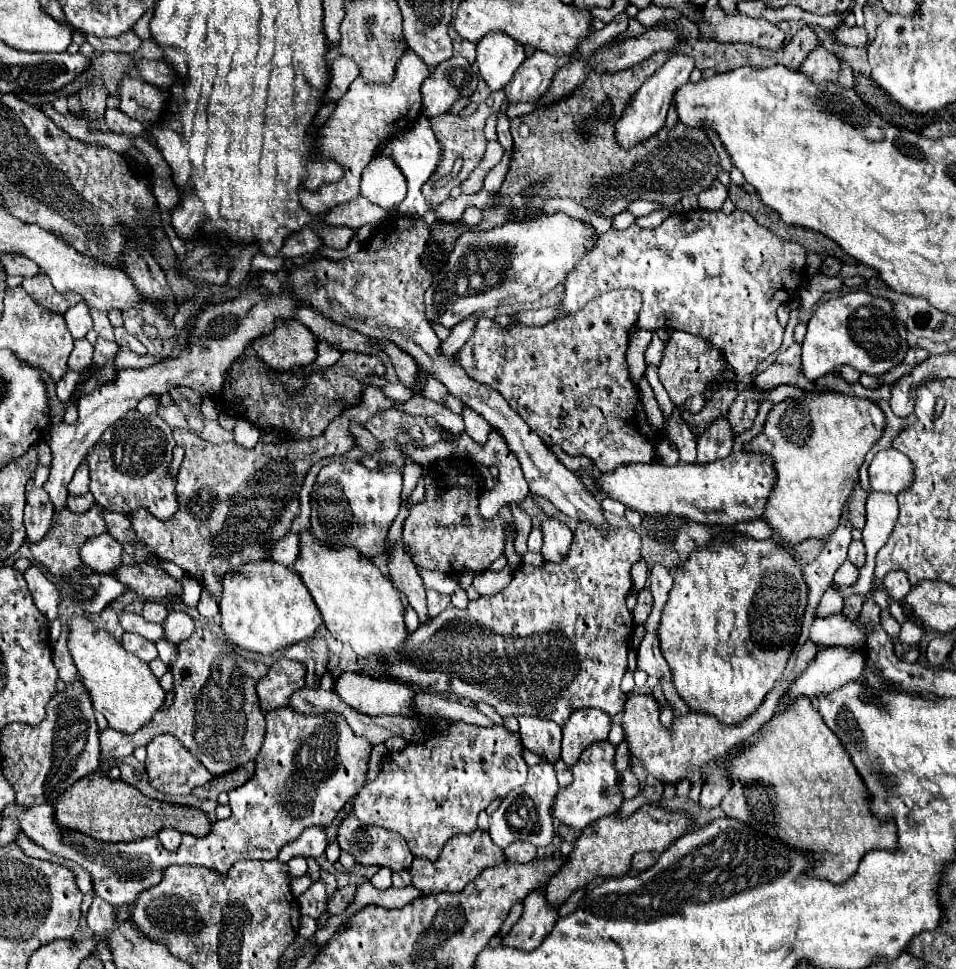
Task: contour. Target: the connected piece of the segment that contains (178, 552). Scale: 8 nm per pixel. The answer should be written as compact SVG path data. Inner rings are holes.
M367 386L365 400L353 408L347 408L317 438L283 440L277 444L259 442L255 448L245 450L233 442L211 444L191 430L175 428L173 440L177 442L177 446L183 446L183 450L185 450L185 458L183 458L183 464L181 464L181 470L177 476L177 502L179 502L177 514L169 520L157 520L151 512L145 512L145 508L141 508L141 510L131 514L133 530L139 536L139 540L143 542L143 546L147 548L147 556L151 560L175 562L179 568L183 568L185 574L195 578L203 590L209 590L209 594L213 598L219 598L221 596L221 580L227 572L235 572L239 566L249 564L249 562L269 560L269 544L273 544L273 540L281 540L281 536L285 536L289 532L293 518L299 514L299 492L301 492L301 486L303 486L303 480L305 480L309 468L323 458L331 458L331 456L339 456L339 454L349 452L355 446L355 440L353 440L353 434L349 432L349 428L353 424L365 426L373 418L373 414L377 414L381 410L391 410L391 408L395 408L403 414L409 414L409 416L431 416L439 422L439 426L443 426L445 430L449 430L453 434L467 432L479 446L485 444L487 434L491 430L491 426L485 422L485 418L475 414L471 408L463 410L463 420L465 420L465 428L463 428L461 416L455 416L451 410L443 408L441 404L435 404L419 394L407 402L395 402L395 400L387 398L379 386Z

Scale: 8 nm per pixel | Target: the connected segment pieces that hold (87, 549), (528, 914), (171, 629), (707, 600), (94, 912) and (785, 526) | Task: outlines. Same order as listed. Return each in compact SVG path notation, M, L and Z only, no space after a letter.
M101 534L93 540L85 540L81 546L81 562L93 572L109 572L121 564L123 546L109 534Z
M533 890L525 896L525 910L511 932L501 940L501 946L513 946L517 950L535 950L545 936L553 930L557 920L557 910L545 904L543 890Z
M171 612L163 622L165 640L171 644L179 644L193 634L193 620L185 612Z
M725 534L723 540L713 540L713 544L709 548L699 548L695 550L687 562L683 562L675 572L673 572L673 590L669 592L669 600L665 604L665 612L661 618L661 626L659 626L659 640L661 640L661 650L663 656L671 668L673 674L673 686L677 690L677 694L683 698L683 702L689 706L689 710L693 712L705 712L709 716L715 716L721 724L725 726L737 726L741 724L741 720L749 718L749 714L753 714L757 710L757 706L761 706L763 698L767 696L767 692L775 686L775 682L781 678L787 658L791 656L791 648L795 644L795 640L801 634L801 622L803 622L803 610L807 604L807 586L803 582L803 574L801 574L801 564L797 560L793 560L793 556L781 548L775 538L769 540L753 540L749 536L741 536L741 534Z
M93 898L93 904L89 908L87 914L87 924L95 934L101 932L109 932L109 928L113 928L113 906L107 904L101 898Z
M819 392L813 398L807 396L801 400L785 400L773 406L763 426L763 432L747 442L745 450L767 454L773 458L777 478L761 520L771 526L771 530L777 534L779 544L783 544L785 548L793 548L801 540L825 540L825 536L835 532L841 520L843 504L859 478L859 466L863 464L865 454L871 450L871 446L881 438L883 426L885 416L873 400L837 392Z

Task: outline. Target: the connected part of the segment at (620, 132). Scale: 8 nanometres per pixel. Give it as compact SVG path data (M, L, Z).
M671 56L669 62L659 70L655 72L639 90L637 94L633 96L629 108L623 112L621 120L617 122L617 142L623 146L623 148L631 148L643 140L647 140L649 136L657 134L661 130L661 126L665 124L665 116L667 116L667 110L671 106L671 100L673 100L673 92L677 92L677 88L681 88L681 84L685 84L689 80L689 74L693 70L693 60L689 56Z

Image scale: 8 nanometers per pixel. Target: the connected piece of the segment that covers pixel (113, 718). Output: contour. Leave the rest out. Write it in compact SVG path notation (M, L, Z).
M73 616L67 626L69 650L77 672L91 694L93 708L105 716L111 728L121 730L125 734L133 734L141 726L151 722L153 714L165 702L165 690L161 688L159 678L153 676L149 664L125 652L125 648L109 632L97 630L87 616Z

